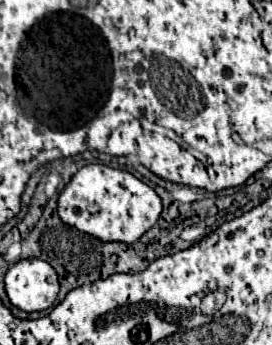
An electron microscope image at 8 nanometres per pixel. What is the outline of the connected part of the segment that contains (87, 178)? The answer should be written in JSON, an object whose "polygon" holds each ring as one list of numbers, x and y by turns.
{"polygon":[[87,164,73,174,69,184,59,192,57,214,65,224,91,234,101,242,131,244,137,242,159,220,161,198,153,188,129,172,103,164]]}

